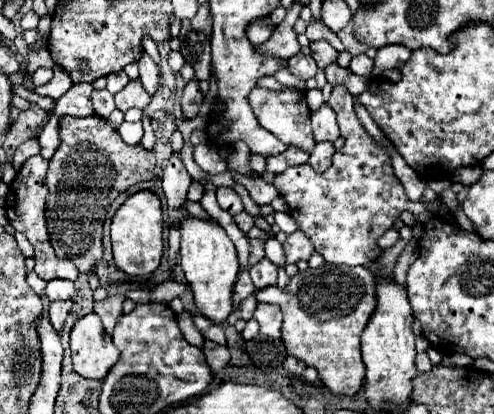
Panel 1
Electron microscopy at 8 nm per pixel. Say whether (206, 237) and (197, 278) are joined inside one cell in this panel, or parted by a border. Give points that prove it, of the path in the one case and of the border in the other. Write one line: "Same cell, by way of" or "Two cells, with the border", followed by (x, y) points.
Same cell, by way of (201, 274)

